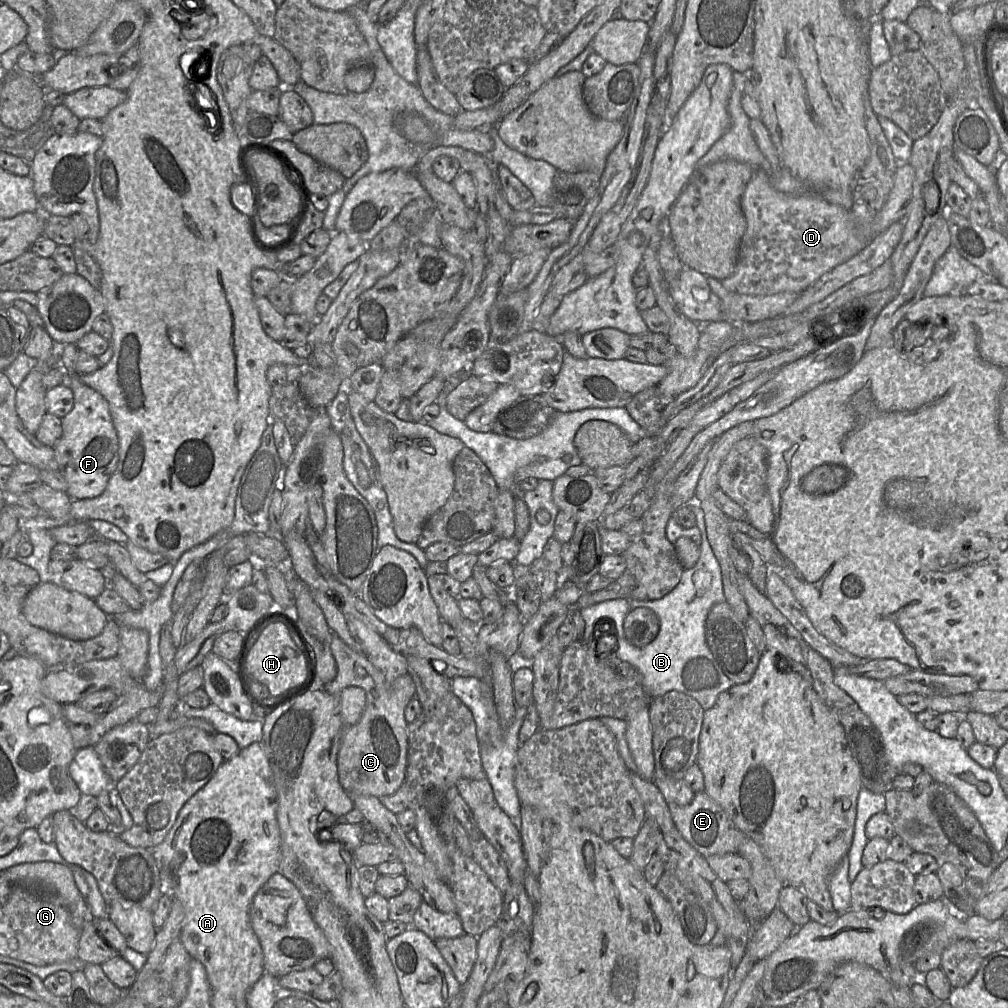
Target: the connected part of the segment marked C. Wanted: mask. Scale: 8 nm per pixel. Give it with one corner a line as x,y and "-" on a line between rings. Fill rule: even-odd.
335,634
331,638
330,649
337,666
336,677
317,687
340,698
344,688
355,686
362,688
366,696
365,709
359,721
343,730
337,754
339,782
349,795
371,795
378,798
391,795
405,780
408,723
404,717
404,709
415,697
415,683
409,674
388,682
384,674
363,653
350,648

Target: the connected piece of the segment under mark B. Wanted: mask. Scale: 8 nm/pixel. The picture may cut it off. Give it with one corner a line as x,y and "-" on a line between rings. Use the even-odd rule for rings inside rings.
694,500
686,504
691,508
695,515
696,527
699,528
701,535
700,556
696,564
690,569
684,569
681,575
681,579
677,586
671,592
669,592
660,599
644,601
618,598
607,600
589,607
582,608
580,612
581,616
585,621
586,628
581,640
584,642
584,644
589,645
593,638
593,632
596,623
602,623
605,620
609,621
611,623
613,632
617,635
617,637
611,635
611,639
609,640
609,642
606,639
604,639
604,644
607,644
608,648
607,652
614,651
614,647
618,644
616,650
617,657
623,661
632,664
639,670
639,672
643,676
642,683
644,691
650,696
650,698
662,696
668,693
669,691
678,691
686,695
689,695
695,700
697,700
705,711
712,708
715,705
718,696
722,692
730,689
734,685
734,683
723,673
723,671
715,661
711,651
707,646
705,639
705,622
711,607
716,603
726,601
723,592
721,568
707,538
703,510
699,506
699,504
-
700,571
708,571
709,573
711,573
712,579
708,587
696,587
696,577
697,573
-
638,607
646,607
653,610
657,614
660,622
657,637
650,644
642,648
638,648
631,645
627,640
624,631
624,620
627,613
630,609

